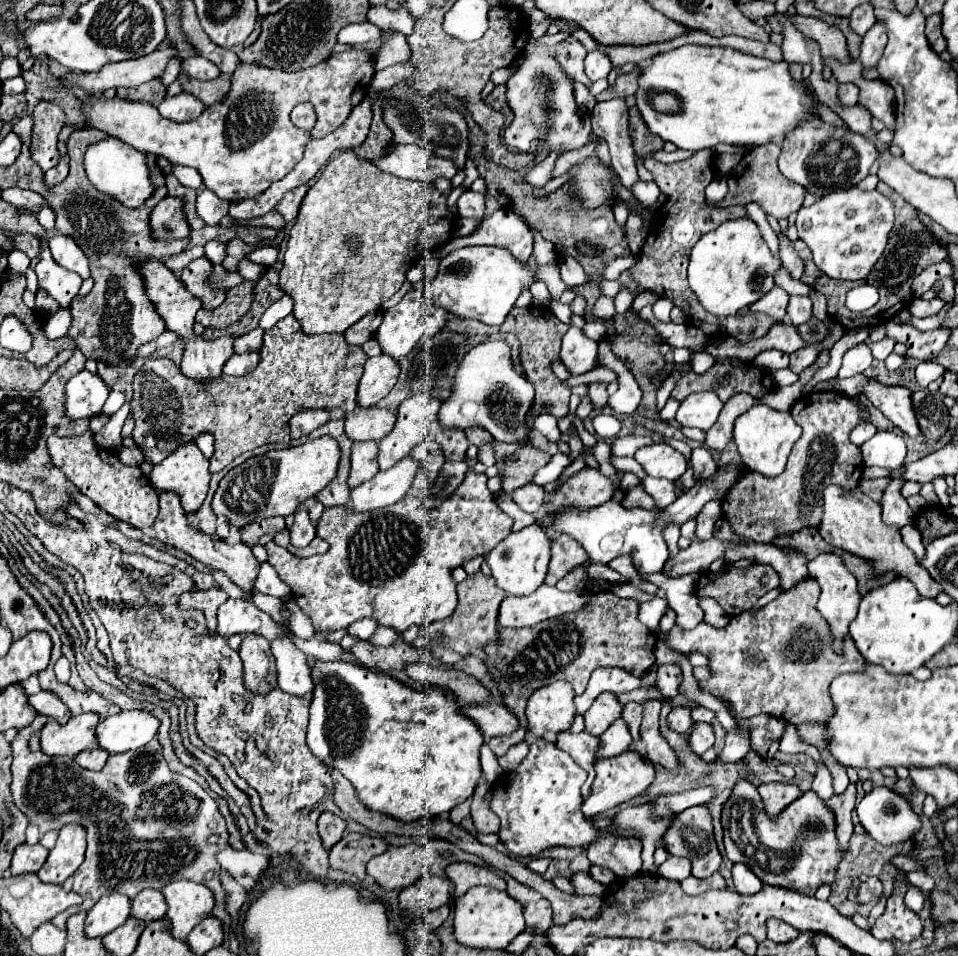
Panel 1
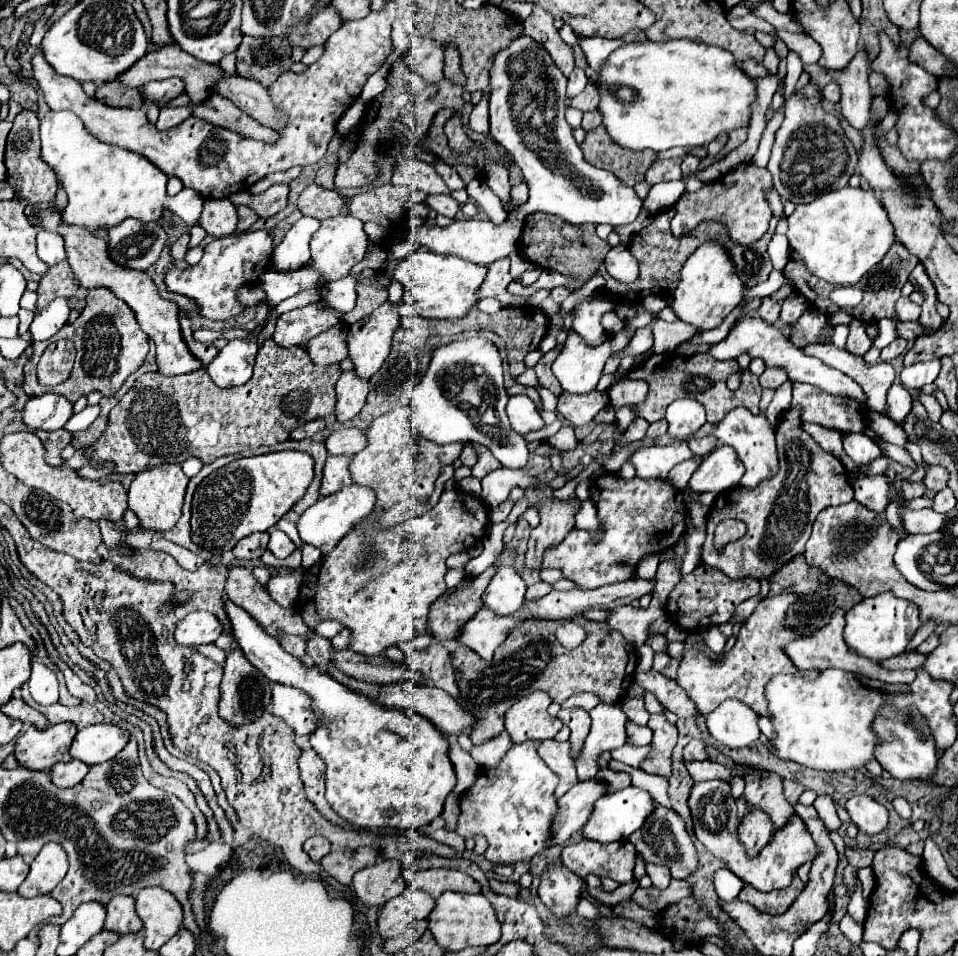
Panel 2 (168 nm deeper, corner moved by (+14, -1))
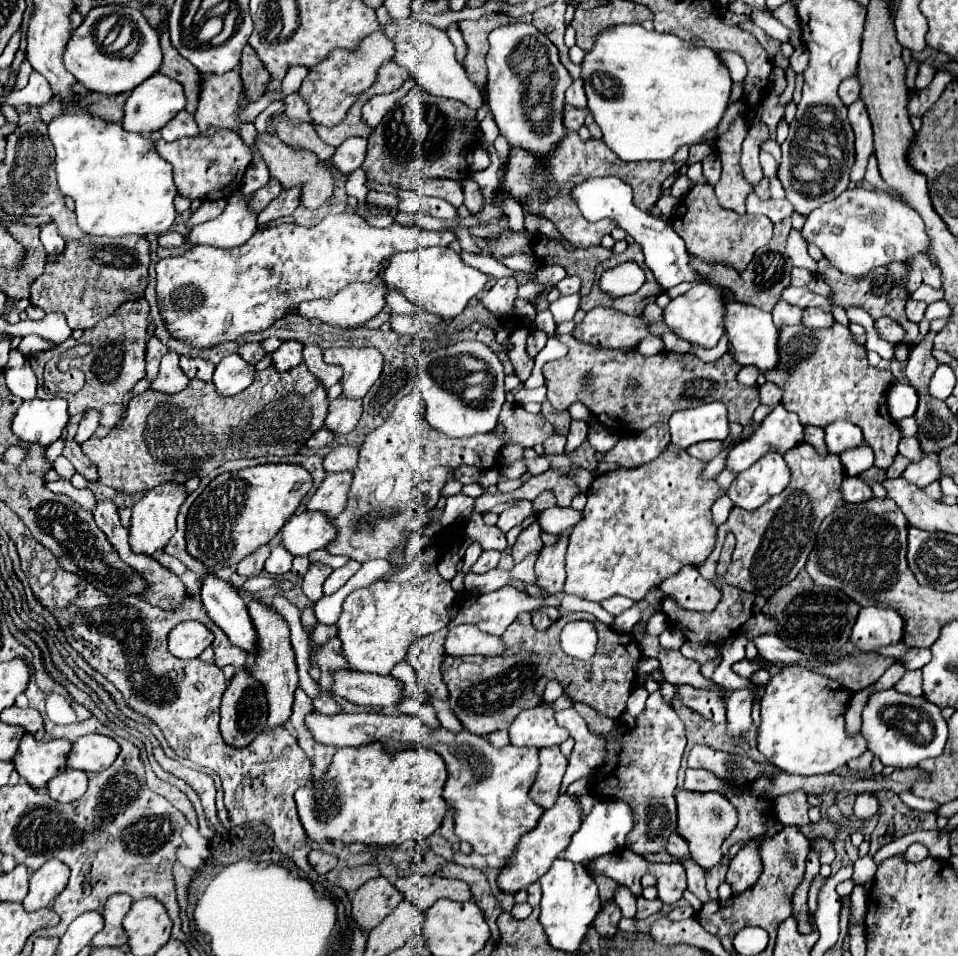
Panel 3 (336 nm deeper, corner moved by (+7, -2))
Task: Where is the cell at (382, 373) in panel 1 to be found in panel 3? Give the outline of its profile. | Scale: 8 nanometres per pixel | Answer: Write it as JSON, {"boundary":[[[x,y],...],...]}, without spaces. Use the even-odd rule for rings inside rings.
{"boundary":[[[341,394],[333,402],[329,402],[325,426],[335,434],[347,434],[357,426],[361,412],[363,412],[361,400],[345,400],[345,396]]]}

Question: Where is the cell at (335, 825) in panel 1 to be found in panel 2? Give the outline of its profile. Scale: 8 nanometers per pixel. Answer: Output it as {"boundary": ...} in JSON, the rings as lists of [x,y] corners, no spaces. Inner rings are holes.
{"boundary":[[[310,837],[304,843],[304,851],[310,855],[312,861],[320,861],[322,857],[326,857],[332,851],[332,847],[330,847],[330,841],[326,837]]]}

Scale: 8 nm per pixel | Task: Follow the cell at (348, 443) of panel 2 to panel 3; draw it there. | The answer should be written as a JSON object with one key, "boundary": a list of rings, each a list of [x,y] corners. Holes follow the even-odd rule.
{"boundary":[[[337,446],[333,448],[325,460],[323,460],[323,466],[327,472],[341,472],[341,470],[353,470],[357,466],[357,460],[359,460],[359,448],[357,446]]]}

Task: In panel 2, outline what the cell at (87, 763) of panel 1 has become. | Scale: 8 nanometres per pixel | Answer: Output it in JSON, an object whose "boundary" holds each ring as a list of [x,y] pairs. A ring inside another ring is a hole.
{"boundary":[[[72,759],[68,763],[56,763],[50,771],[50,781],[56,787],[74,787],[86,777],[86,773],[88,773],[88,767]]]}

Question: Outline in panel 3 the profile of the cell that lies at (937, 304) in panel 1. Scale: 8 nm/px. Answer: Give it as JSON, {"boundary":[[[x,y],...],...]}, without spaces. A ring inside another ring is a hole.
{"boundary":[[[909,298],[907,306],[905,306],[907,318],[909,318],[911,322],[921,322],[921,320],[923,320],[923,316],[925,316],[925,308],[927,308],[927,304],[925,304],[925,302],[917,302],[917,300]]]}

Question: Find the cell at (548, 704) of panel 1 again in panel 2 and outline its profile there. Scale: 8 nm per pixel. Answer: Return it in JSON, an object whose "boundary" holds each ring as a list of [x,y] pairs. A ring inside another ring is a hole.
{"boundary":[[[538,691],[520,699],[506,711],[504,727],[514,743],[524,743],[528,739],[554,739],[554,735],[562,729],[562,721],[546,711],[550,703],[552,699]]]}

